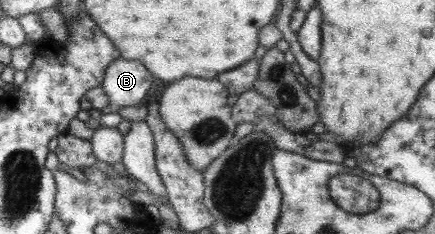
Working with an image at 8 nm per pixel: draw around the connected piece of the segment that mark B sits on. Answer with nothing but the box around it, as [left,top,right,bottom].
[101,60,153,109]

